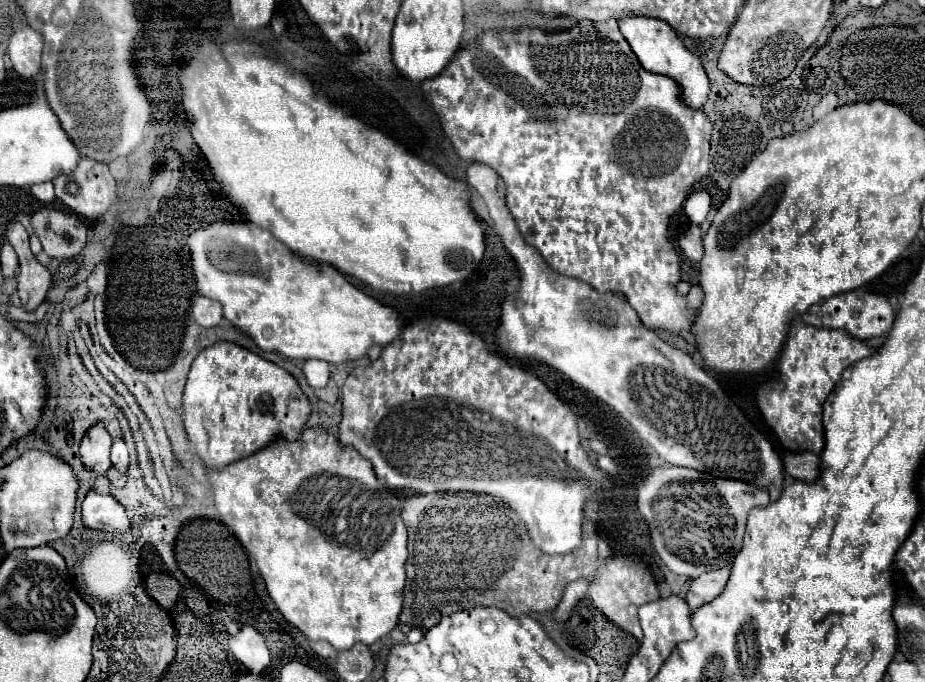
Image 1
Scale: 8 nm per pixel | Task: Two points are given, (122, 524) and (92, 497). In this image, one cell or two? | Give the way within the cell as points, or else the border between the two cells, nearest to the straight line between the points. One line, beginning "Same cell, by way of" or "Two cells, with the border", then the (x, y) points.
Same cell, by way of (117, 519)

